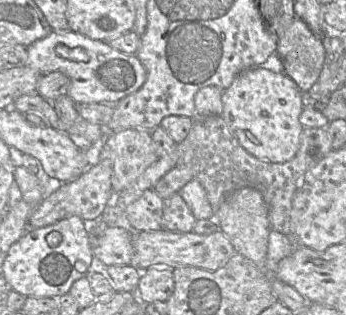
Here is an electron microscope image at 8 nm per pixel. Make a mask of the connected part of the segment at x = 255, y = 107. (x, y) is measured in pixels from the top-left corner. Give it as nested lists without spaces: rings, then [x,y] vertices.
[[[253,67],[241,72],[229,88],[222,93],[223,112],[220,115],[239,144],[252,156],[271,163],[284,163],[297,153],[304,129],[299,117],[304,110],[303,93],[284,72],[274,72],[266,67]]]

